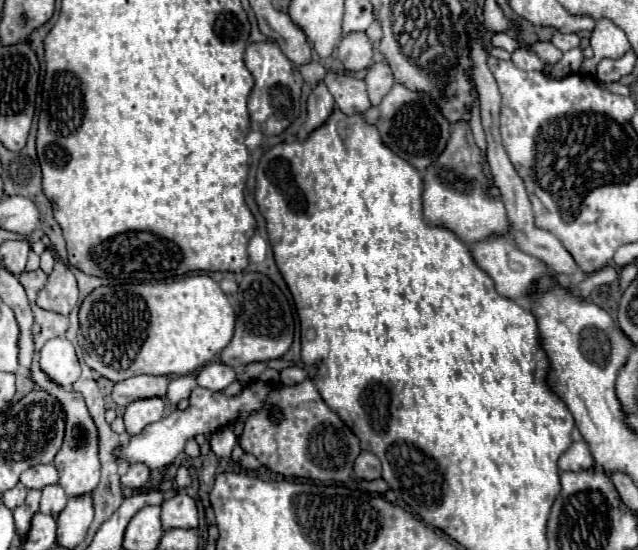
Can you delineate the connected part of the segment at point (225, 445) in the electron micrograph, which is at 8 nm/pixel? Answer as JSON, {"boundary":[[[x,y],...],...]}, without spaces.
{"boundary":[[[229,427],[216,431],[210,439],[211,450],[219,457],[230,457],[236,443],[237,436]]]}

